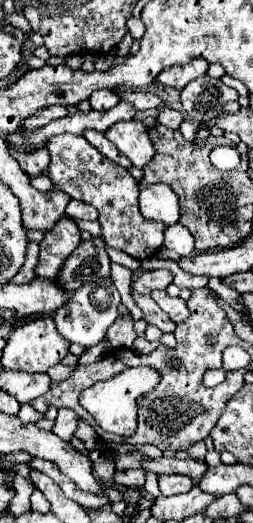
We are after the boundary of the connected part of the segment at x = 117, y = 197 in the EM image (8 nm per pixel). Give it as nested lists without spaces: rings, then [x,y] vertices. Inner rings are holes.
[[[53,136],[45,148],[51,154],[49,178],[53,182],[53,190],[61,190],[71,198],[87,202],[99,210],[103,240],[107,246],[123,250],[137,260],[157,254],[159,246],[163,246],[163,232],[167,226],[163,222],[149,222],[143,218],[139,212],[139,184],[125,168],[99,154],[99,150],[95,150],[83,136]]]

